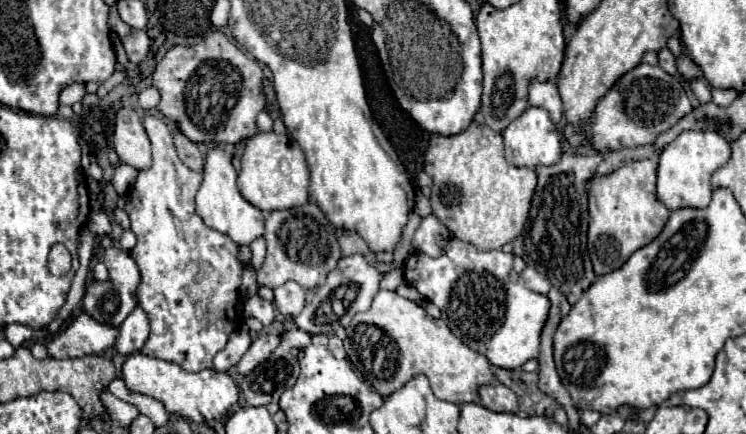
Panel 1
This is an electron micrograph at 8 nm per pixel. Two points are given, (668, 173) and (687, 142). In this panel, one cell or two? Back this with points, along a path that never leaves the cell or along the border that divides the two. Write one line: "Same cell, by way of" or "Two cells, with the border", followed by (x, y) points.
Same cell, by way of (675, 155)

